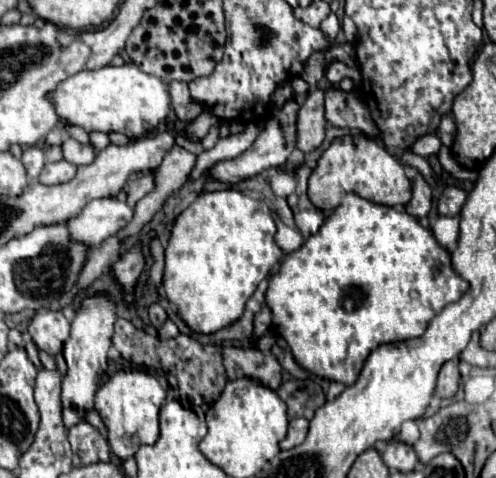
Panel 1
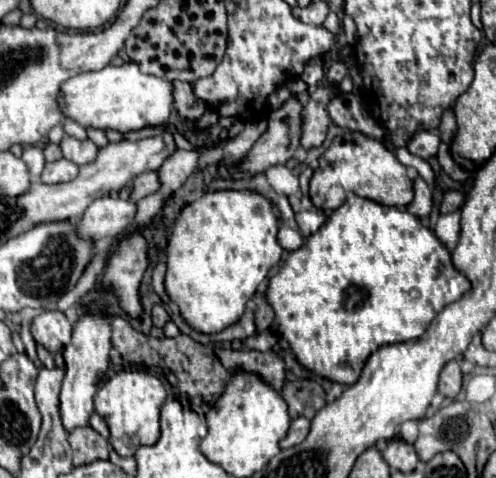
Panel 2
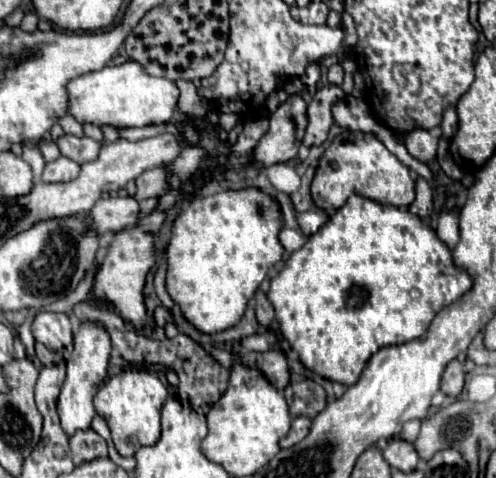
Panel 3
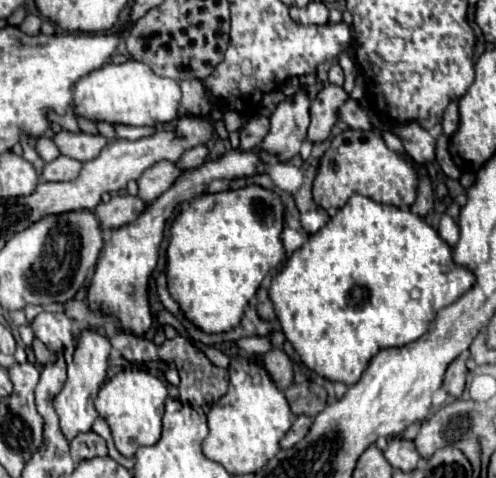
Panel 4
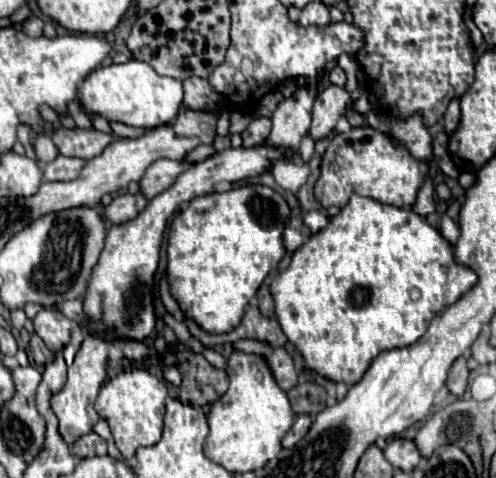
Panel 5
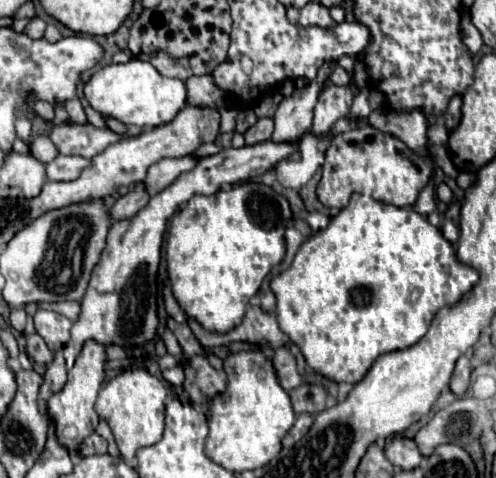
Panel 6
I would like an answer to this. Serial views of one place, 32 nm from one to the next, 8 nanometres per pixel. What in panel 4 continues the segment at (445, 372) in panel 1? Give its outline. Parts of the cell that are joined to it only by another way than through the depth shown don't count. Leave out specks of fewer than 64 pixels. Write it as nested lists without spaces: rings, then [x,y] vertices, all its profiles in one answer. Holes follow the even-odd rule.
[[[460,356],[460,358],[456,358],[456,360],[448,366],[448,372],[446,372],[446,376],[444,376],[442,388],[444,388],[448,394],[460,398],[460,396],[462,396],[462,390],[464,390],[464,384],[466,384],[466,374],[468,374],[468,370],[466,370],[466,358]]]

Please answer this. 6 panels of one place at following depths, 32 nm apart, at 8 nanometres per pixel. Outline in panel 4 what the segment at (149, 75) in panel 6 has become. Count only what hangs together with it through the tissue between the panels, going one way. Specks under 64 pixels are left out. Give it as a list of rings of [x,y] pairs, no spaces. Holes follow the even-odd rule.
[[[128,60],[124,64],[106,64],[100,70],[82,76],[72,84],[72,112],[92,122],[126,124],[126,126],[156,126],[176,118],[180,106],[180,86],[176,80],[160,78],[152,70],[138,62]]]

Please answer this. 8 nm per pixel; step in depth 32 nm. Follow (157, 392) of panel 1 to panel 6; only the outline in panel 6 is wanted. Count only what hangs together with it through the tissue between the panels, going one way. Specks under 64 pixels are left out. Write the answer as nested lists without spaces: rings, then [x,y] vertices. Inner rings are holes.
[[[139,367],[122,371],[100,390],[96,400],[96,412],[100,418],[108,422],[116,446],[126,462],[130,462],[136,456],[138,448],[152,446],[162,439],[168,396],[172,395],[169,394],[165,382]]]

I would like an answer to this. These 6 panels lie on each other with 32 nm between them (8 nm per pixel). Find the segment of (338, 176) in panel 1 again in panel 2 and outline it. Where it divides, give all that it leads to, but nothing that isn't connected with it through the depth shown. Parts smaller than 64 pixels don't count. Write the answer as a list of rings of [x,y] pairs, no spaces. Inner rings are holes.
[[[346,132],[334,138],[310,178],[310,200],[324,212],[336,210],[350,192],[386,206],[408,206],[414,198],[406,166],[402,166],[382,142],[364,136],[362,132]]]

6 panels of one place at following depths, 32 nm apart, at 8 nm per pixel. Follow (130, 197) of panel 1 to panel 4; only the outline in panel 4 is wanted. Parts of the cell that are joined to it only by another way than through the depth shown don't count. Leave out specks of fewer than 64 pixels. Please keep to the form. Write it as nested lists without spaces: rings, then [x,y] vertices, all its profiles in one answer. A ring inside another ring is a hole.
[[[160,162],[152,166],[152,176],[140,176],[138,180],[138,196],[146,202],[156,200],[160,194],[164,194],[180,174],[180,168],[176,168],[174,162]]]

